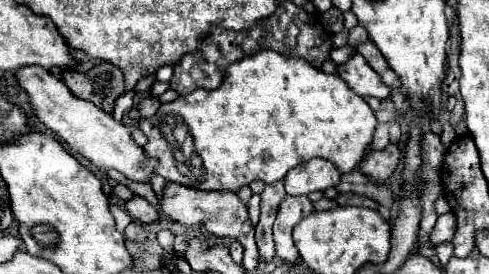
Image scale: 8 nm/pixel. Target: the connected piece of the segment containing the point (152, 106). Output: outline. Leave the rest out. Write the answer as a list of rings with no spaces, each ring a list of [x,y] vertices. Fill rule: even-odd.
[[[157,97],[141,99],[141,103],[137,105],[137,111],[139,111],[139,117],[141,117],[141,119],[147,119],[147,117],[155,115],[157,109],[159,109],[159,101],[157,101]]]

